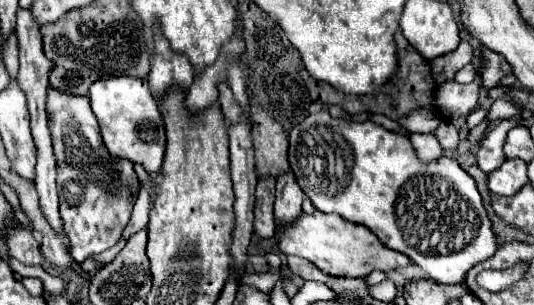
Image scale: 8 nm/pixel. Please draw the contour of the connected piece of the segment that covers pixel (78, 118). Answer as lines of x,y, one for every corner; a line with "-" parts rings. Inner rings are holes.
49,88
45,108
47,108
47,116
49,116
53,154
57,160
57,186
59,186
59,198
61,198
61,218
65,222
65,230
67,230
67,236
71,240
71,254
77,262
83,262
85,258
89,258
93,254
101,254
103,250
115,246
121,240
123,230
129,222
133,204
135,204
137,194
139,194
139,180
137,180
137,174
133,170
133,162
123,160
123,158
115,158
115,156
105,154
105,152
103,154
93,152
93,148
89,146
91,126
99,126
93,110
89,106
89,96
69,96
69,94
63,94
63,92
-
67,182
75,182
75,184
81,182
79,188
83,192
65,192
63,186

